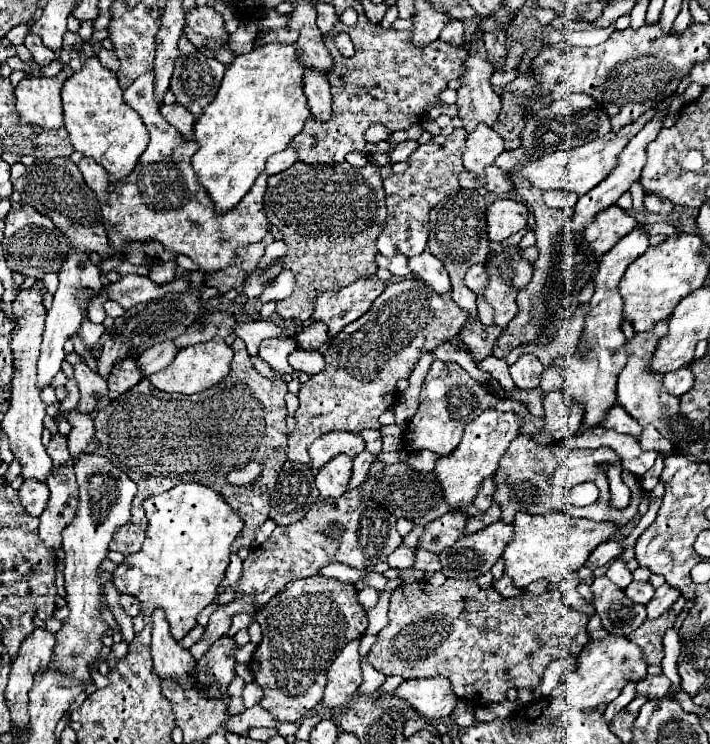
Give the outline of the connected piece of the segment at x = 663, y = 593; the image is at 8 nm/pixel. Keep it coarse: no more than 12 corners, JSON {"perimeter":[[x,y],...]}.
{"perimeter":[[660,586],[646,604],[648,618],[658,618],[680,598],[674,586]]}

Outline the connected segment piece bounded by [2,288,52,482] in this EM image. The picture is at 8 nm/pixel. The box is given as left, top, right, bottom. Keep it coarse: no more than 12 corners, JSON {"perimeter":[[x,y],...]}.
{"perimeter":[[34,288],[14,300],[16,374],[2,420],[22,478],[46,482],[46,406],[36,362],[46,308]]}

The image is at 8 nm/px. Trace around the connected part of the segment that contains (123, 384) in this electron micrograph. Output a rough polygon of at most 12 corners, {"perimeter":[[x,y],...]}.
{"perimeter":[[136,358],[112,368],[108,396],[112,400],[142,380]]}

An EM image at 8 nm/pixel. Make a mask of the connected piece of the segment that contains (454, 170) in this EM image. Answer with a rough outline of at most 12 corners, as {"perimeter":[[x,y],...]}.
{"perimeter":[[466,130],[434,136],[384,180],[384,256],[422,254],[428,210],[460,190]]}

